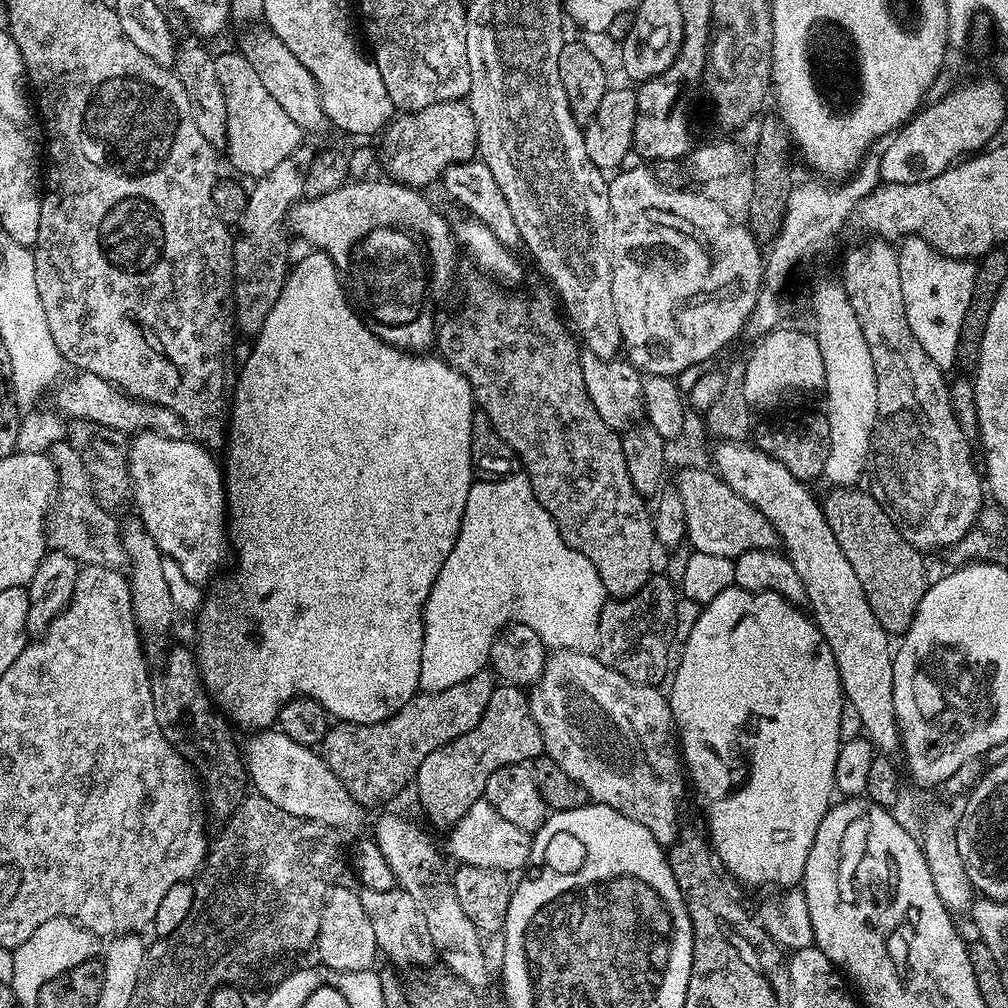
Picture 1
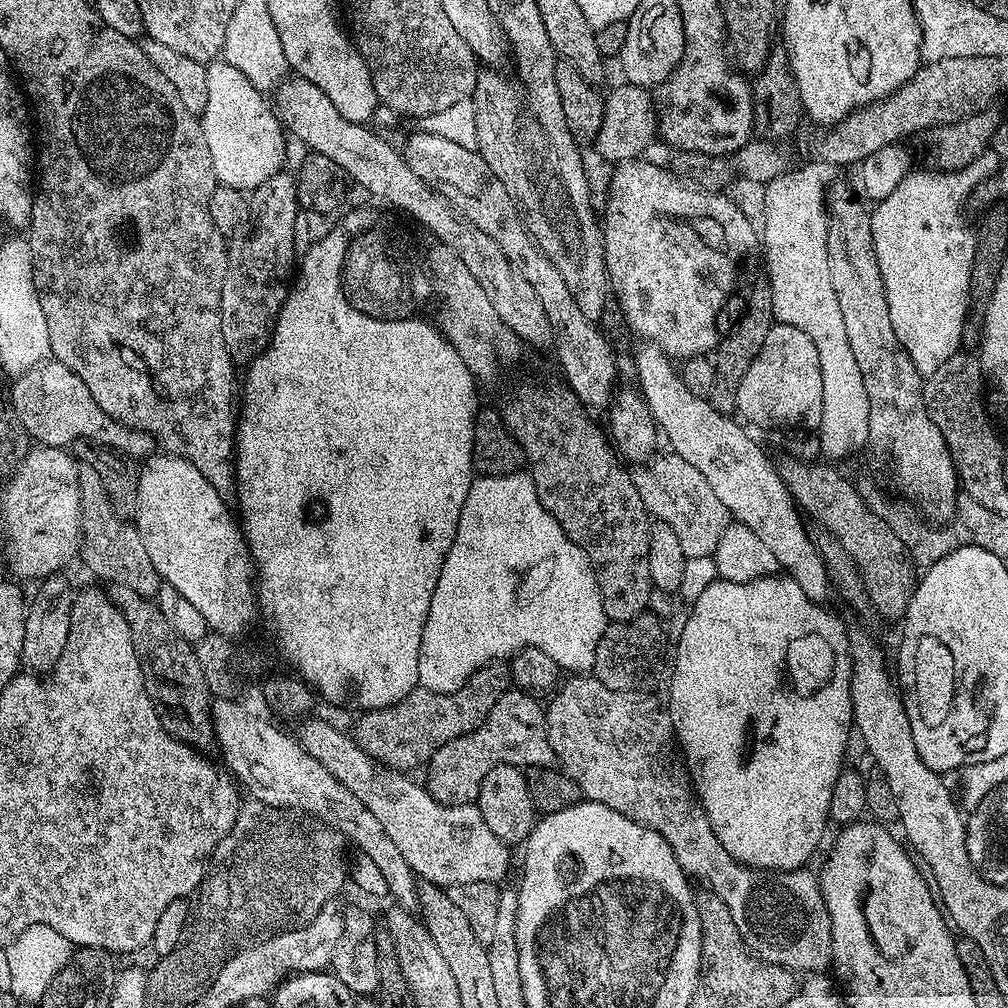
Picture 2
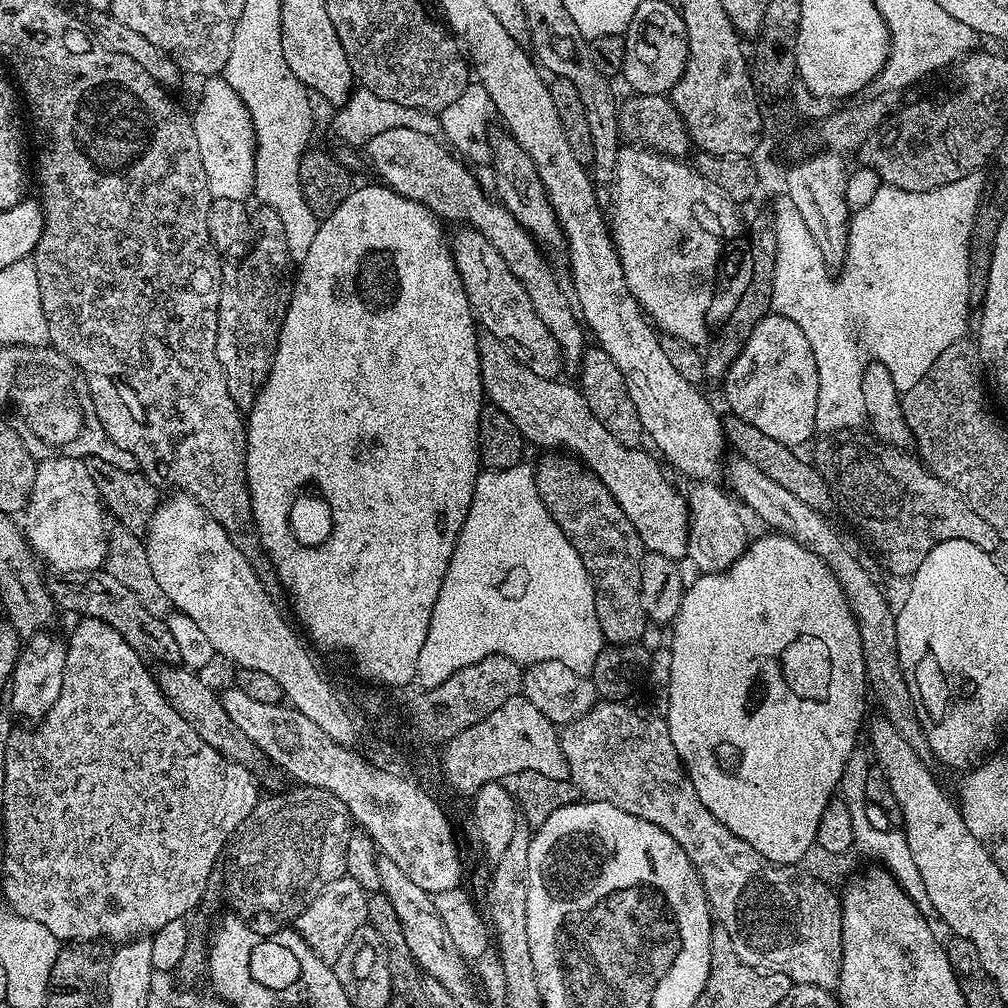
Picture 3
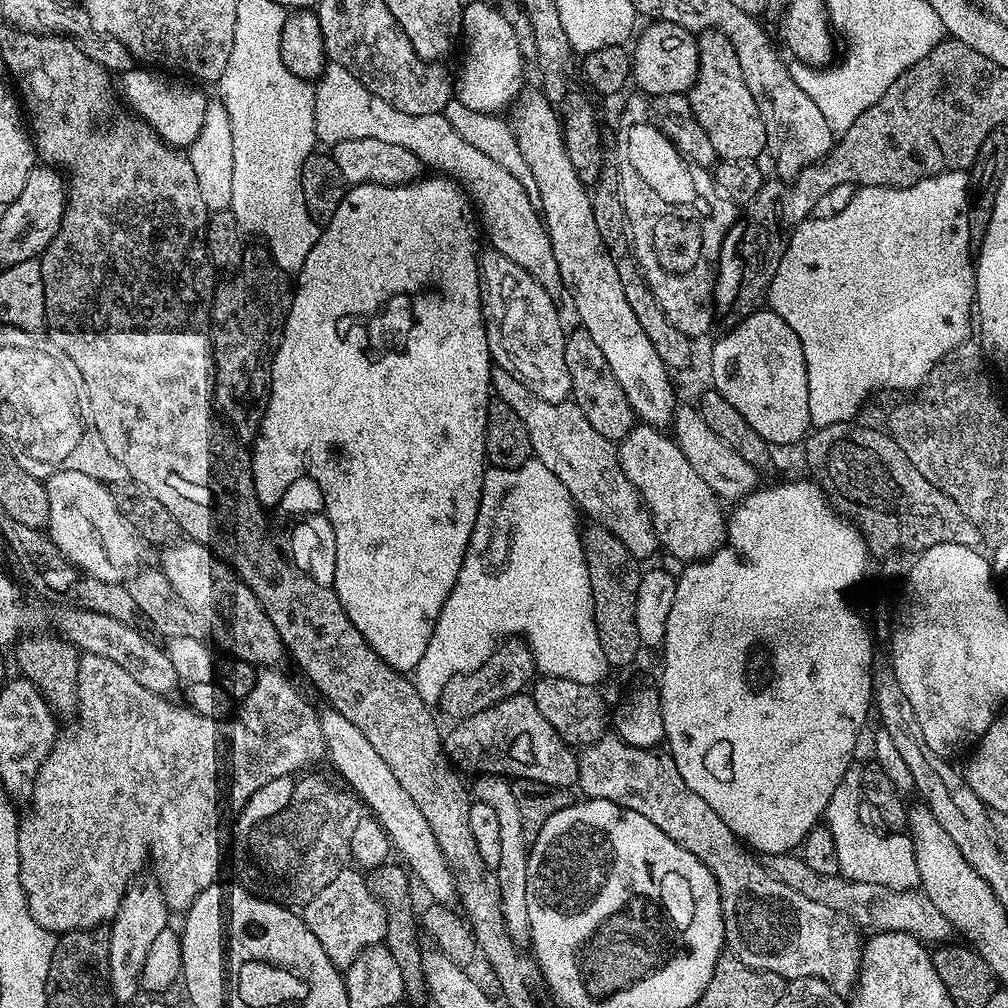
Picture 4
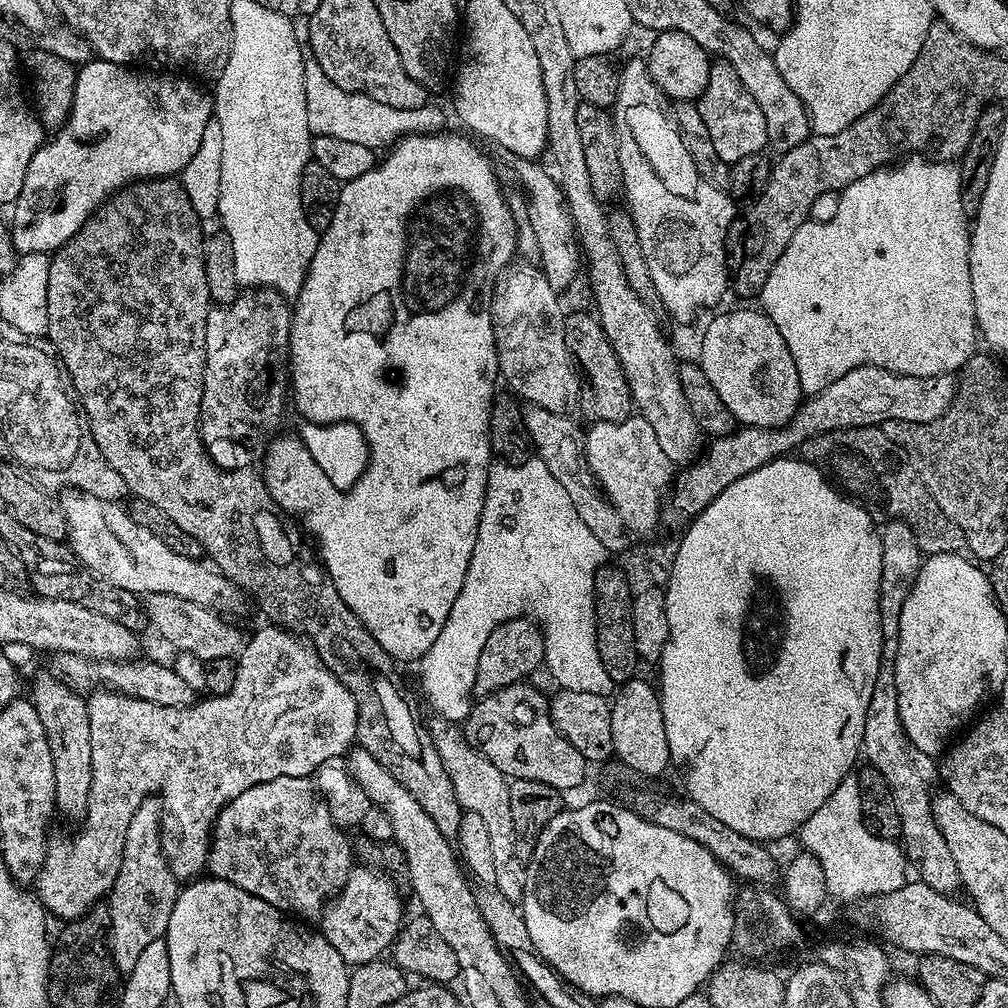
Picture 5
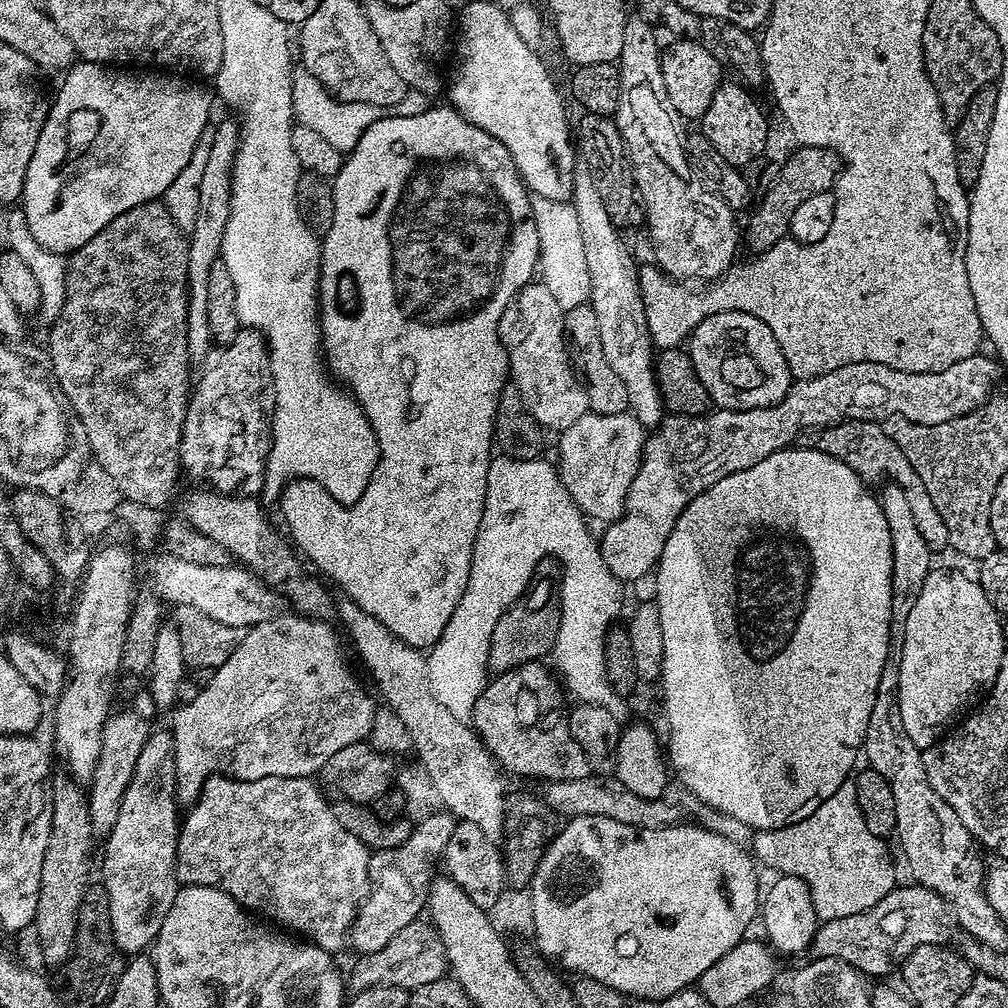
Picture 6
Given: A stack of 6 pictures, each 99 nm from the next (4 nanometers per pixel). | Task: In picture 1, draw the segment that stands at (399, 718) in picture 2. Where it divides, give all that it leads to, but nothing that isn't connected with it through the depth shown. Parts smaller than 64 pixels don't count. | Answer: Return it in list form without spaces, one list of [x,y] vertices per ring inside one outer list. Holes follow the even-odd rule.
[[[491,671],[474,674],[466,682],[441,692],[417,694],[388,720],[373,724],[336,722],[329,727],[322,755],[330,770],[344,783],[346,790],[365,809],[392,800],[416,779],[418,770],[434,750],[444,748],[454,738],[474,730],[490,706],[490,694],[498,687]]]

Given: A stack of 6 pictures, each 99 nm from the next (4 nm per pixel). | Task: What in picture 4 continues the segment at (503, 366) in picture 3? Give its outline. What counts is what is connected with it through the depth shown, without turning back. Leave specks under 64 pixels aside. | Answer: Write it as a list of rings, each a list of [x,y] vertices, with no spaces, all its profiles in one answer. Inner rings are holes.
[[[497,367],[492,371],[492,388],[495,397],[506,402],[518,415],[518,418],[525,423],[533,457],[540,460],[566,486],[573,503],[577,505],[583,515],[588,514],[591,521],[603,525],[604,528],[614,533],[637,560],[648,558],[654,550],[657,551],[658,541],[656,532],[653,530],[652,517],[646,511],[637,488],[621,470],[617,445],[595,430],[582,408],[578,407],[575,401],[570,400],[565,405],[544,404],[544,402],[536,400],[534,396],[530,396],[520,384],[516,384],[516,378],[512,378],[510,373]]]

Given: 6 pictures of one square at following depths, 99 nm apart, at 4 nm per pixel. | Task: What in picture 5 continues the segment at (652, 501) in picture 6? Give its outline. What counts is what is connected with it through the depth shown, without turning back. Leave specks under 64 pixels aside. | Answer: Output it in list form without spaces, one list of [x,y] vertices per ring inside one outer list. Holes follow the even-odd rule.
[[[862,366],[842,374],[838,382],[830,382],[826,390],[822,390],[816,396],[808,396],[801,403],[800,408],[794,414],[794,418],[788,424],[783,424],[780,428],[750,428],[747,426],[737,427],[728,433],[727,436],[718,436],[711,441],[712,448],[705,447],[702,455],[695,462],[687,465],[684,472],[675,477],[670,488],[670,504],[676,512],[688,512],[695,514],[701,512],[707,504],[714,502],[730,482],[758,470],[764,464],[769,464],[772,460],[779,460],[787,457],[792,452],[803,446],[807,440],[813,440],[821,432],[833,432],[843,428],[874,428],[883,426],[888,420],[901,420],[902,422],[914,422],[915,424],[925,424],[934,422],[951,406],[956,399],[958,391],[958,380],[955,375],[946,376],[907,376],[891,372],[878,366]]]

